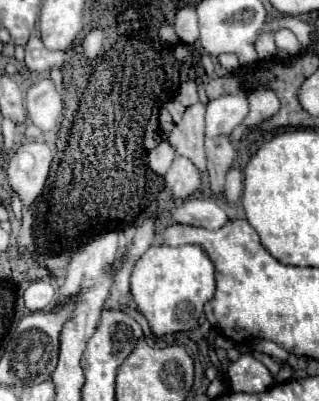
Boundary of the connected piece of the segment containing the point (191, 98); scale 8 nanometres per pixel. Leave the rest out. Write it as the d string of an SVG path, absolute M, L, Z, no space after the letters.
M189 79L189 81L181 83L177 99L179 99L185 107L189 107L189 105L193 105L193 103L197 103L197 101L199 101L199 95L197 95L197 85L195 85L195 81L193 81L193 79Z

